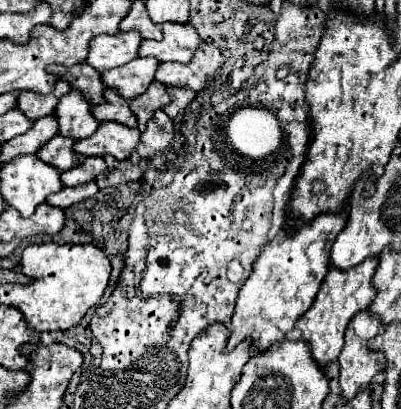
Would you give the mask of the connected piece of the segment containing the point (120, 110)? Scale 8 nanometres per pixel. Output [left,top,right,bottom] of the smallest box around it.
[92,90,136,128]

